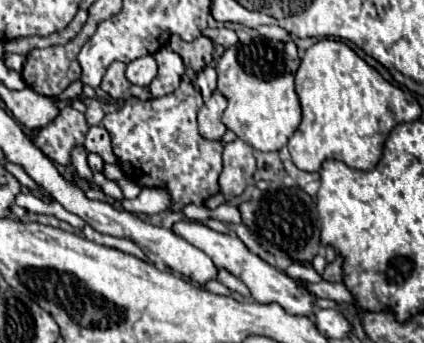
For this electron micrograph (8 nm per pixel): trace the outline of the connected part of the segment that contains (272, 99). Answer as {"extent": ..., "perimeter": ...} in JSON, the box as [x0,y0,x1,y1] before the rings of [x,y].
{"extent":[215,36,301,152],"perimeter":[[[261,36],[249,38],[247,42],[239,42],[225,50],[225,54],[221,56],[221,60],[215,66],[217,76],[219,76],[217,88],[229,100],[229,104],[223,112],[223,124],[231,132],[235,132],[239,140],[247,142],[249,146],[253,146],[255,150],[261,150],[261,152],[273,152],[273,150],[287,146],[287,140],[301,124],[301,106],[299,106],[295,86],[293,86],[293,78],[299,68],[299,62],[301,60],[299,60],[299,54],[297,54],[297,48],[293,42],[289,42],[289,46],[287,46],[285,42],[271,42]]]}

